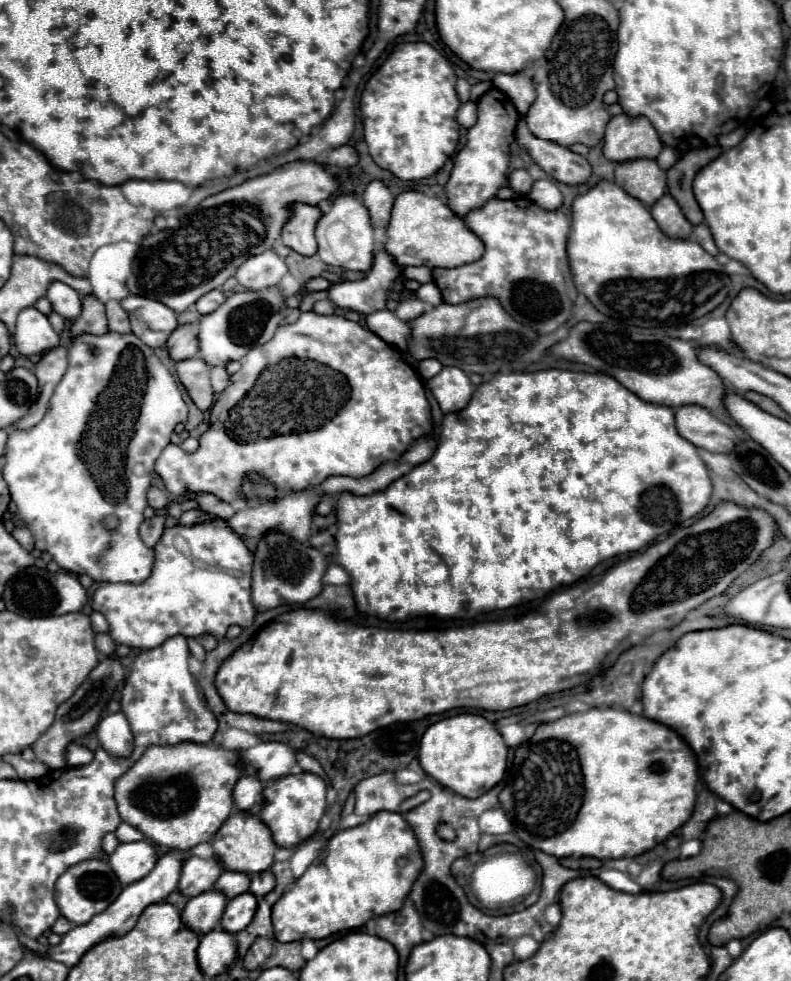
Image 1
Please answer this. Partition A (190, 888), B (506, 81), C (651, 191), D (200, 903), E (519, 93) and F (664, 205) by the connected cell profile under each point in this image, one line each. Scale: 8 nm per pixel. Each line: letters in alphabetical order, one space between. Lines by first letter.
A
B E
C
D
F

